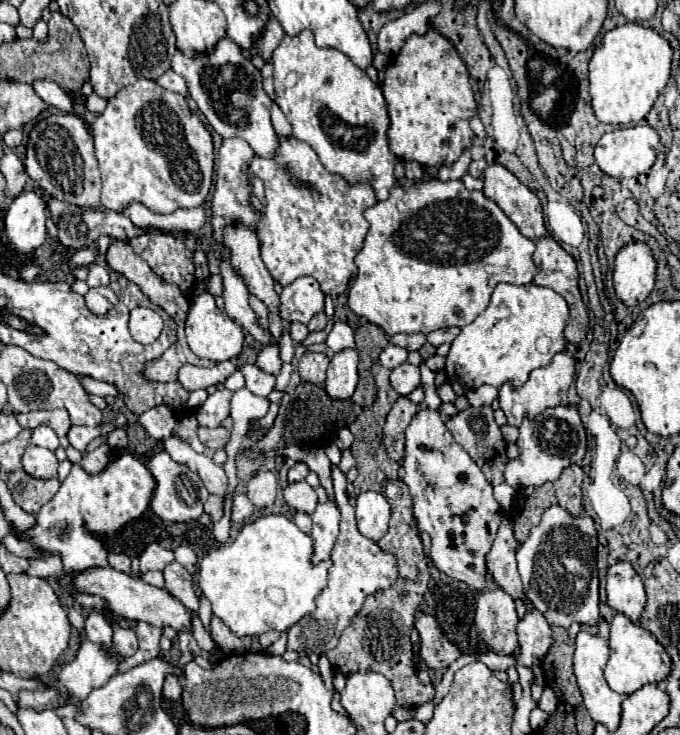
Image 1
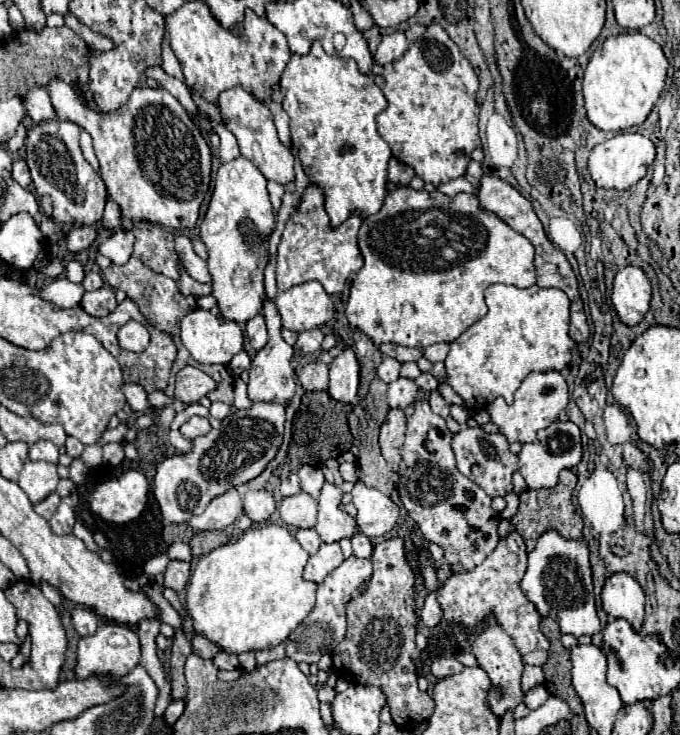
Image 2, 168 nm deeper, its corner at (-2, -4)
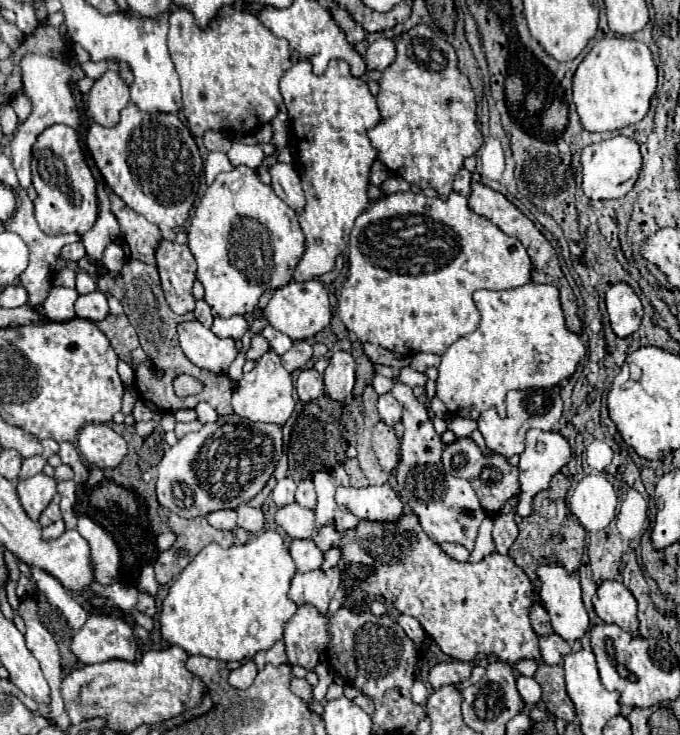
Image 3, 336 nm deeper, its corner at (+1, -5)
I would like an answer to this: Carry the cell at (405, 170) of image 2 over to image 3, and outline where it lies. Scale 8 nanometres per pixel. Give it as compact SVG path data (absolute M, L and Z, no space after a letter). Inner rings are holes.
M374 160L372 168L370 168L370 178L368 178L368 180L370 180L374 186L380 186L386 178L390 178L390 172L386 170L386 166L384 166L382 162Z

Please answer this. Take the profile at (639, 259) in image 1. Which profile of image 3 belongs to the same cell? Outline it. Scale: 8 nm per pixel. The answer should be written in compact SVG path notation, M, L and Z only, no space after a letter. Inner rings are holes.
M614 284L606 292L606 308L616 336L626 338L638 330L642 320L642 302L628 284Z

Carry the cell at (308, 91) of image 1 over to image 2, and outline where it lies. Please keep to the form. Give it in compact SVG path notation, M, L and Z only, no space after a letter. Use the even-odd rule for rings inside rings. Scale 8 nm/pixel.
M315 41L307 55L291 55L281 75L283 109L291 117L291 139L299 149L299 159L307 177L325 189L325 209L331 217L331 225L341 225L351 211L361 211L363 217L377 213L387 197L387 165L391 149L377 133L377 115L387 109L383 91L373 83L371 77L359 73L353 59L331 57L323 51L321 43Z

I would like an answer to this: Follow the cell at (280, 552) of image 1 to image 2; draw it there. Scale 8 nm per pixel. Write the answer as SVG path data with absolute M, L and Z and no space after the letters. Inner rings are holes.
M277 523L249 527L241 539L225 543L203 555L187 585L187 611L193 619L195 631L221 645L227 653L277 647L315 607L317 583L303 579L307 559L309 553L299 545L287 527Z

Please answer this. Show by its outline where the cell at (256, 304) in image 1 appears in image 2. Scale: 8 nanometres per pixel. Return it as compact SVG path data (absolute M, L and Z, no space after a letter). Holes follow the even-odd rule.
M259 313L253 319L247 321L245 333L249 337L249 343L253 349L261 349L267 343L267 329L265 329L265 317Z

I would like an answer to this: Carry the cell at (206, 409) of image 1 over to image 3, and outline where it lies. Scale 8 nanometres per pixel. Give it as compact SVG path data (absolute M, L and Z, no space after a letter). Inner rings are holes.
M200 402L200 404L198 404L194 410L196 410L198 420L200 420L202 424L206 424L206 422L214 422L214 420L218 418L216 410L212 410L212 406L208 406L206 402Z

